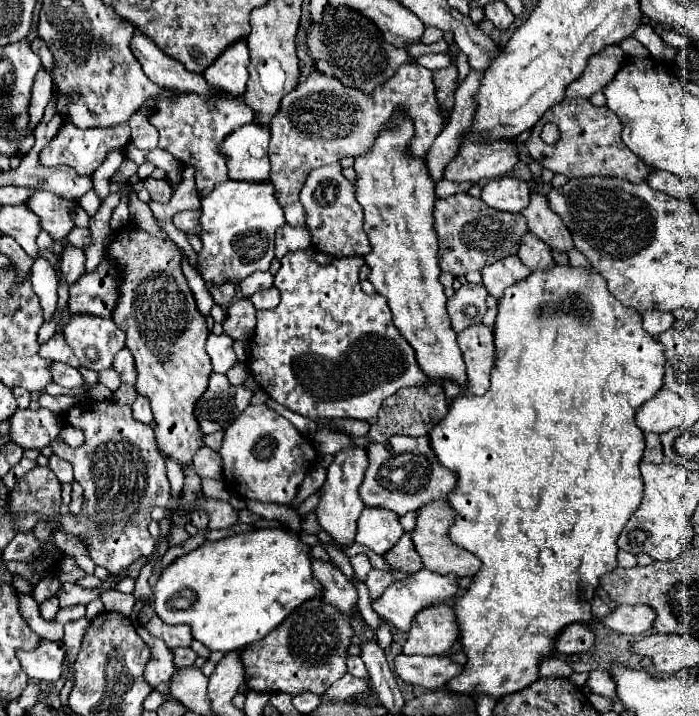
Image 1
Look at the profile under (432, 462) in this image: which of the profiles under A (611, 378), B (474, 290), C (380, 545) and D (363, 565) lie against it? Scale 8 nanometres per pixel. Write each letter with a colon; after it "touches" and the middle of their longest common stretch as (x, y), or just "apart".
A: touches (443, 465)
B: apart
C: touches (384, 508)
D: apart

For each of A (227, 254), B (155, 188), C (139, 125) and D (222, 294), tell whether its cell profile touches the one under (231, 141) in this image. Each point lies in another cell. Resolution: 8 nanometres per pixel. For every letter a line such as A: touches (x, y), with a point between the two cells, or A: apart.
A: touches (247, 180)
B: apart
C: apart
D: apart

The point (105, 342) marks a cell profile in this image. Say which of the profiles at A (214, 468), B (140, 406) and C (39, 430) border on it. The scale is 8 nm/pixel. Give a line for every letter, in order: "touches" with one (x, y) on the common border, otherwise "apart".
A: apart
B: apart
C: apart

